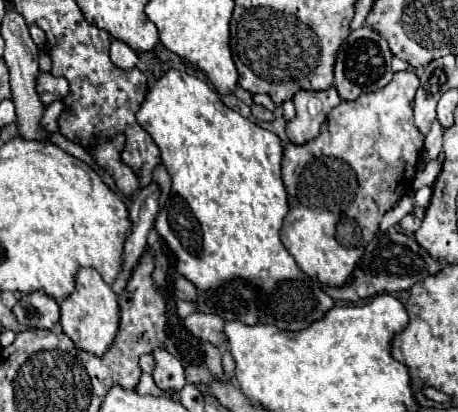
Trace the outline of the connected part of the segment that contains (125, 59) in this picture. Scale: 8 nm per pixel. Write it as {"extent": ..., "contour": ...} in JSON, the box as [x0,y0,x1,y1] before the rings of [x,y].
{"extent":[110,40,138,70],"contour":[[[112,40],[112,46],[110,46],[110,60],[122,68],[122,70],[130,70],[136,66],[136,60],[138,60],[138,54],[126,44],[126,42],[120,42],[120,40]]]}

